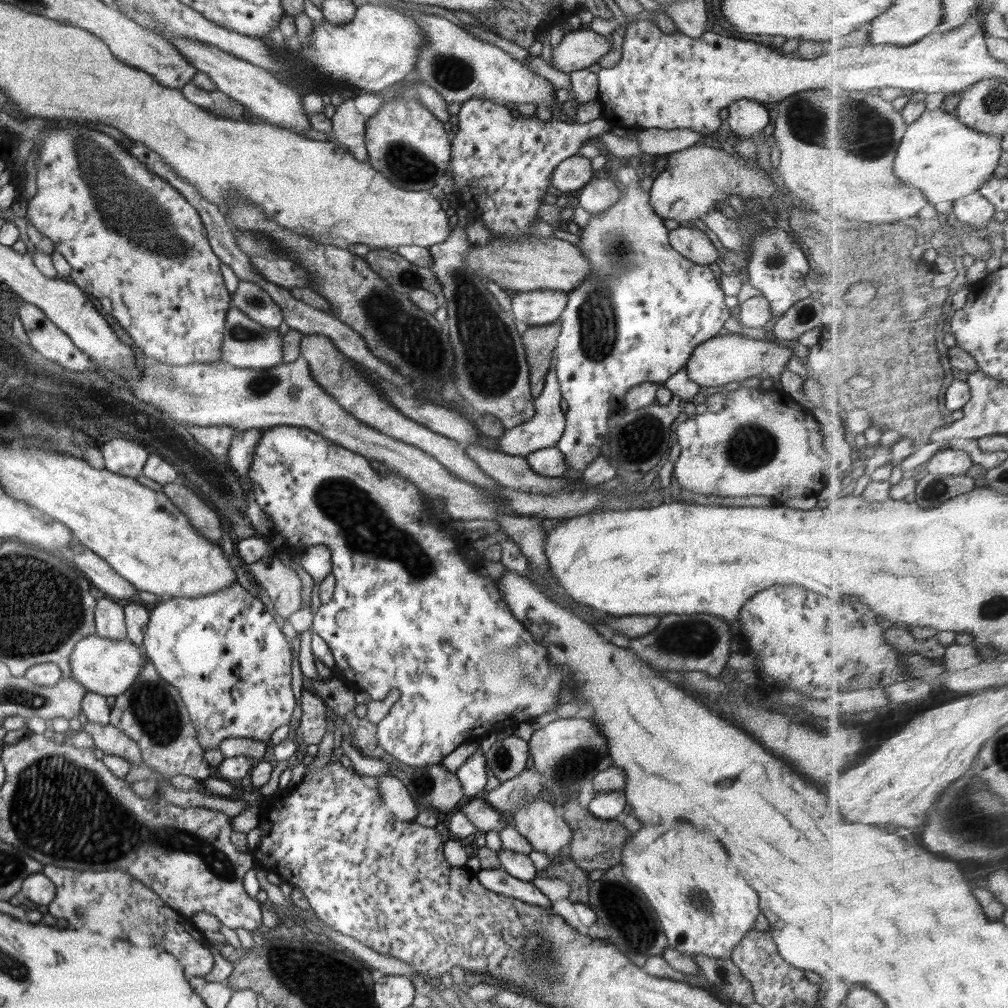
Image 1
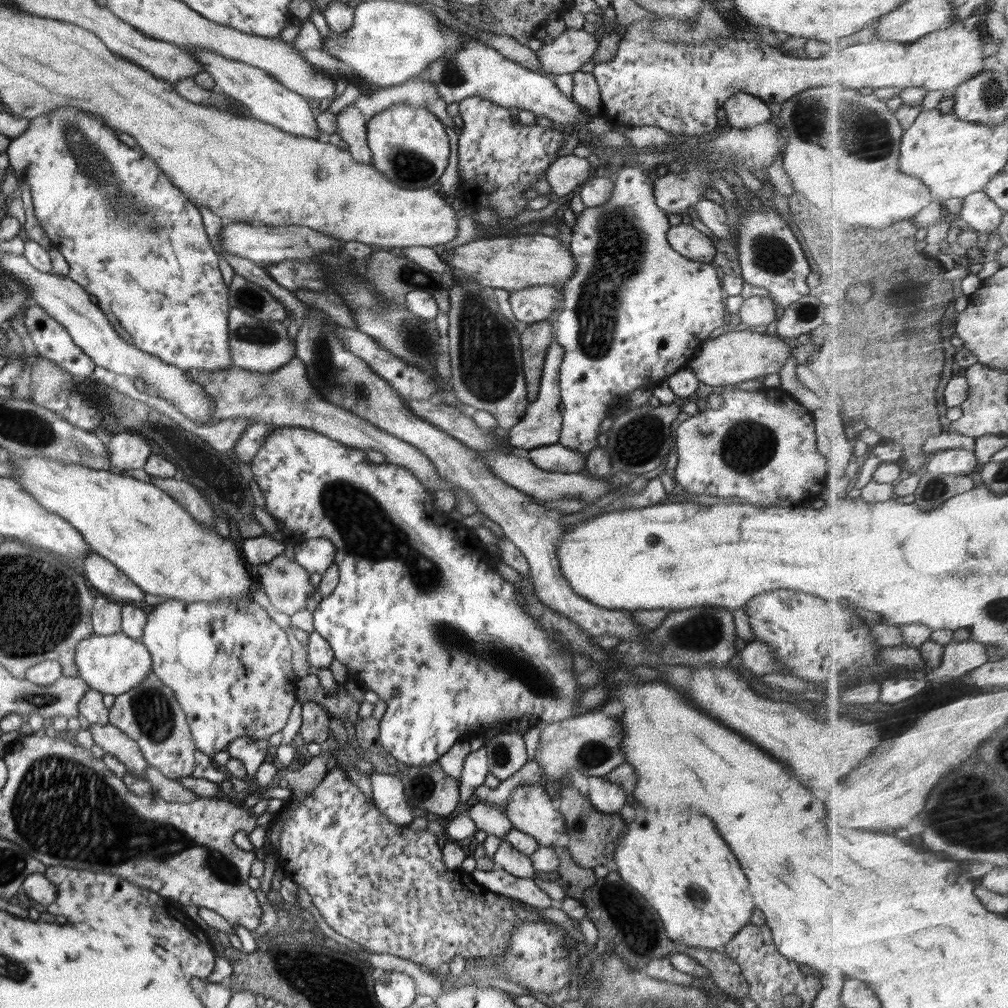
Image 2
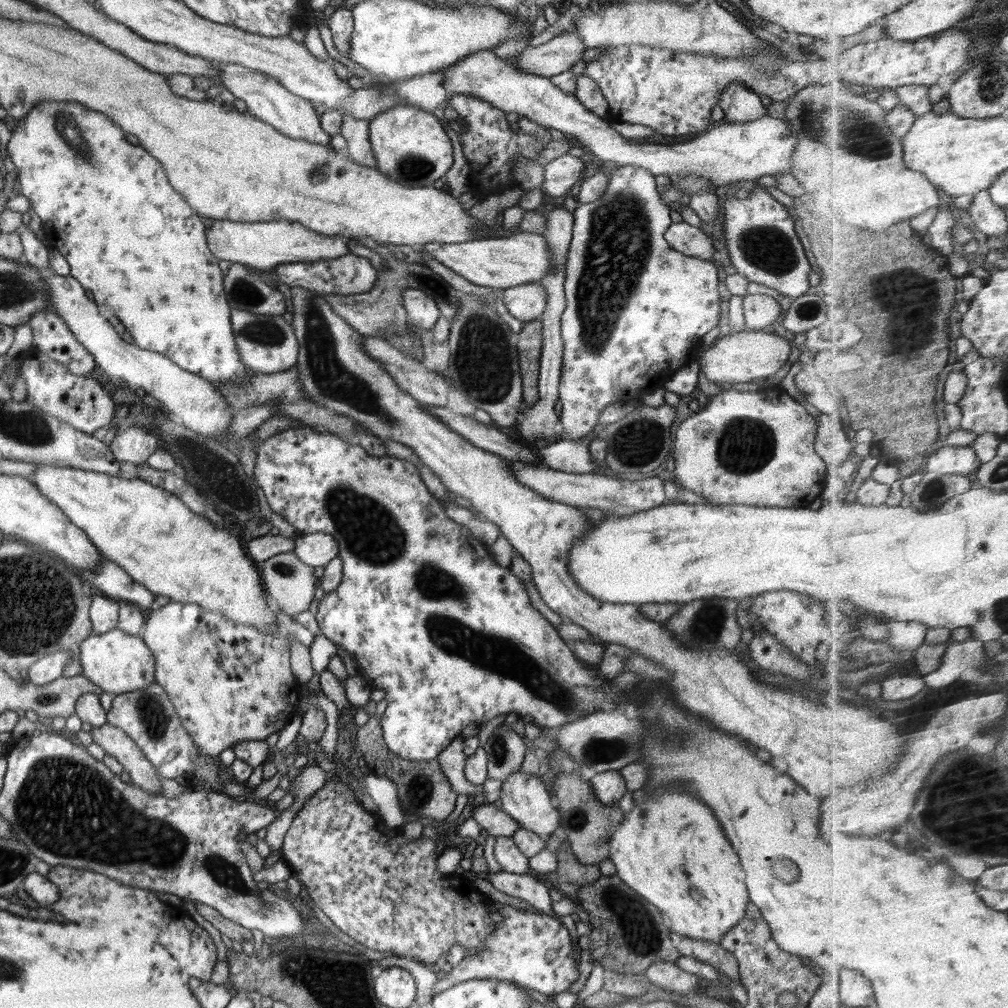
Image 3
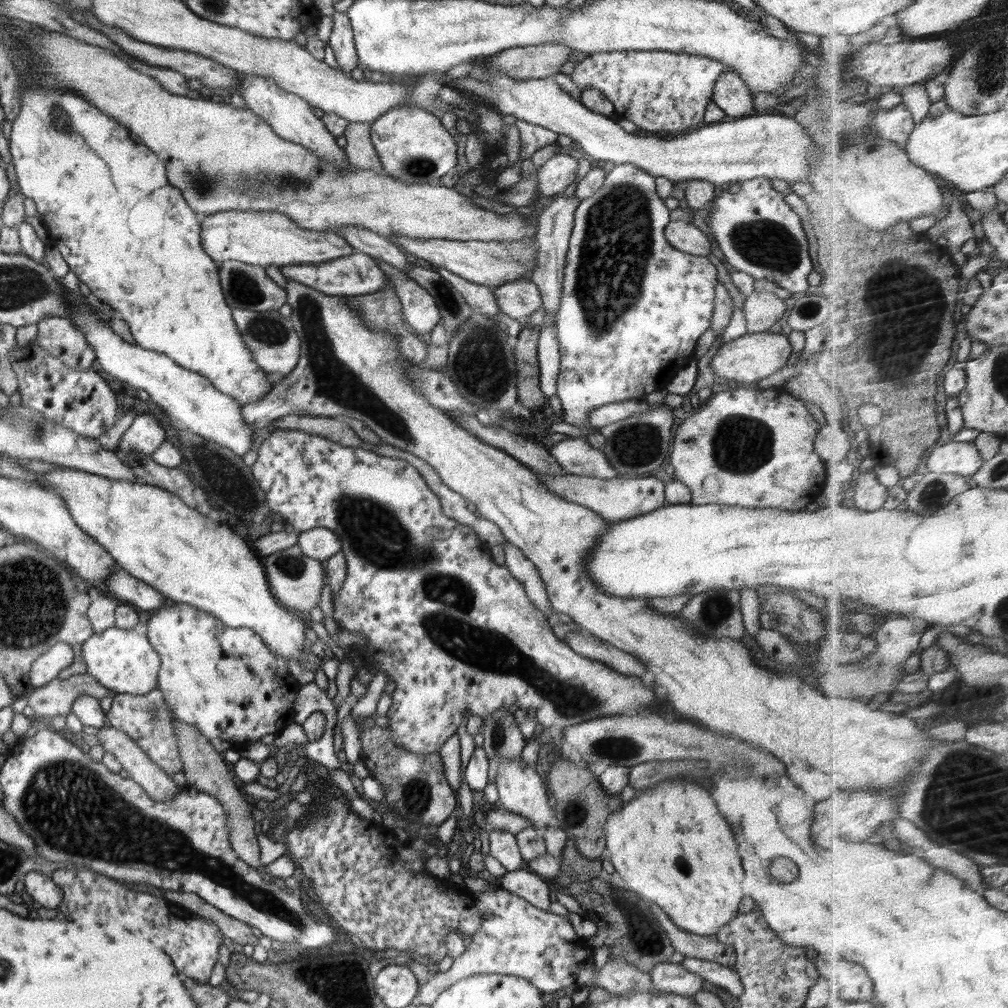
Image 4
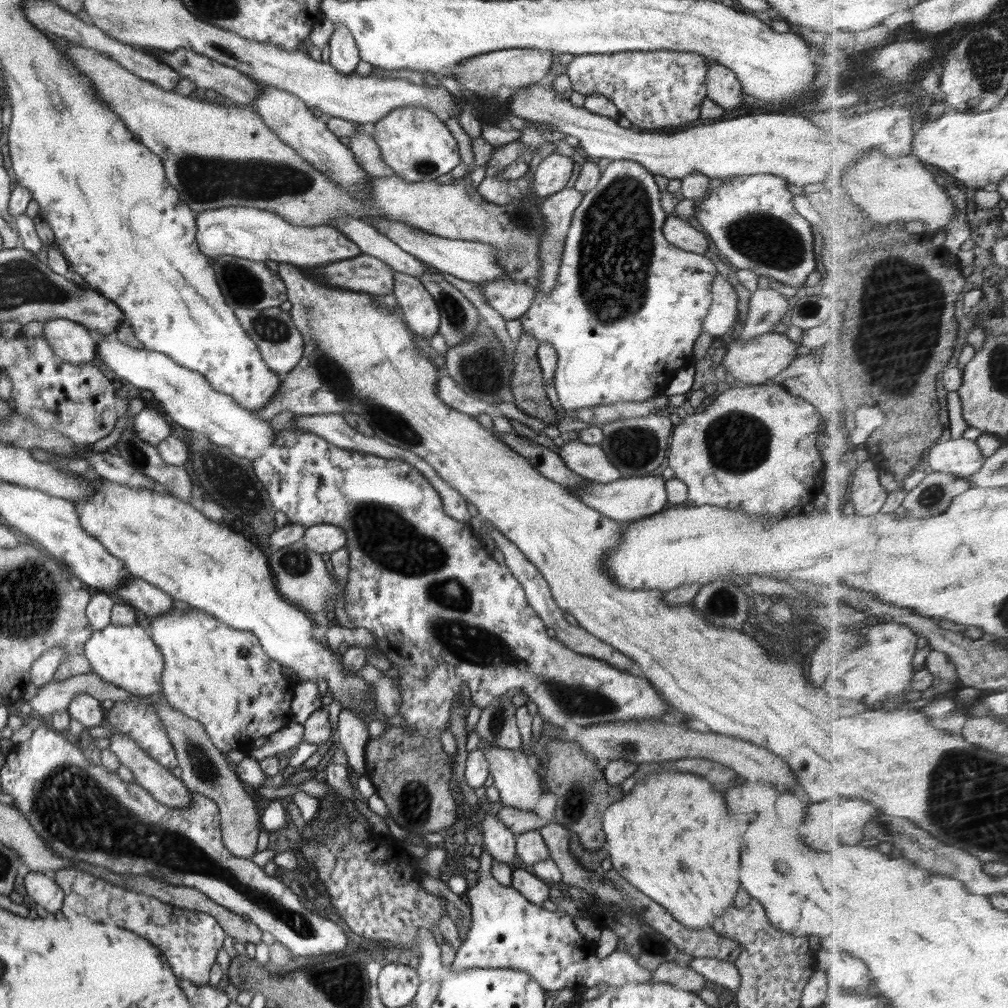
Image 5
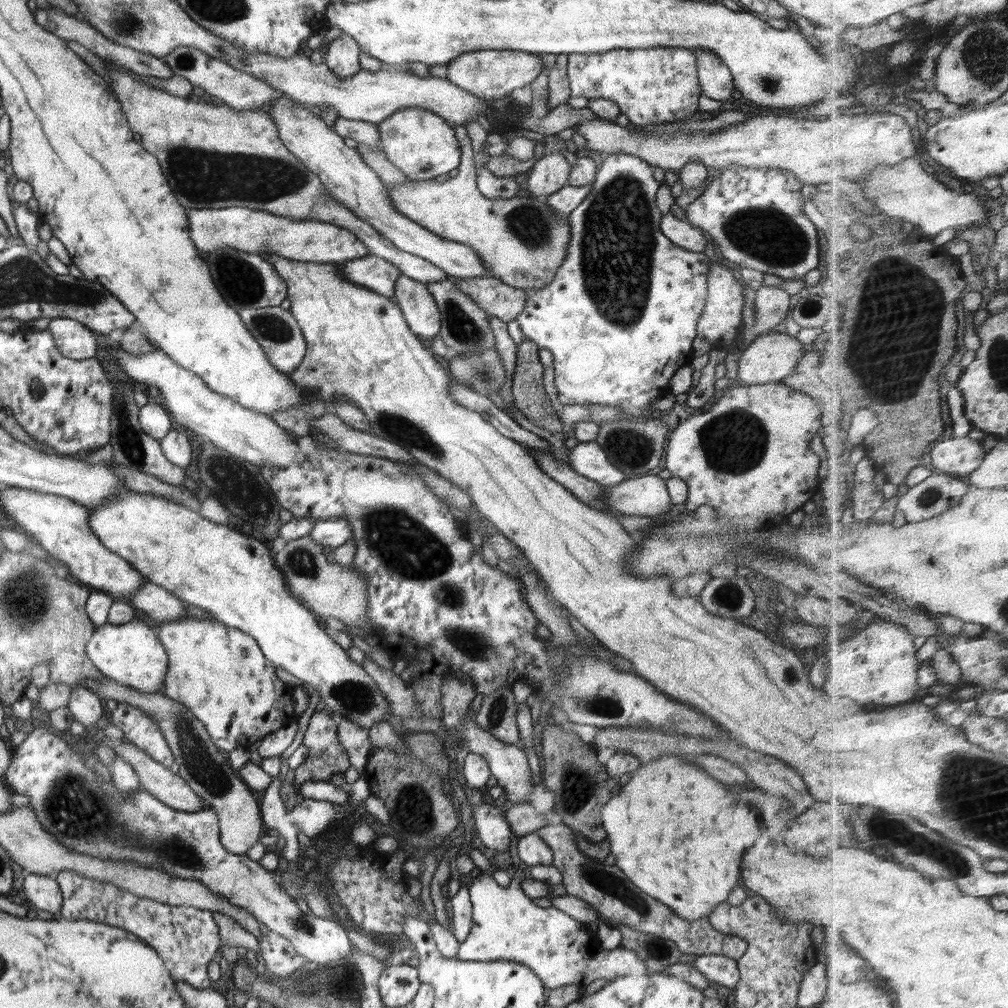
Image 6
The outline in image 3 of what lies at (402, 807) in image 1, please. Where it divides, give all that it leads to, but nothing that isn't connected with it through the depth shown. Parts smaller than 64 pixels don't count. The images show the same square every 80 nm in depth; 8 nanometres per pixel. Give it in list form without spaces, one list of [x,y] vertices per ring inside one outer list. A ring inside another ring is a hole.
[[[372,772],[364,775],[362,780],[376,805],[376,812],[380,812],[380,818],[390,827],[401,828],[406,822],[398,798],[397,784]]]

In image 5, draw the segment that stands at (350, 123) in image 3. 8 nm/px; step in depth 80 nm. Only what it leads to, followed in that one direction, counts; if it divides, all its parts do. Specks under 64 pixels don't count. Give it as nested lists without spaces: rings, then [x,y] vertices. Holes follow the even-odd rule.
[[[360,125],[357,133],[351,136],[349,147],[350,151],[354,153],[356,163],[362,166],[362,169],[370,177],[390,178],[390,176],[396,176],[394,171],[384,163],[382,152],[371,135],[370,125]]]

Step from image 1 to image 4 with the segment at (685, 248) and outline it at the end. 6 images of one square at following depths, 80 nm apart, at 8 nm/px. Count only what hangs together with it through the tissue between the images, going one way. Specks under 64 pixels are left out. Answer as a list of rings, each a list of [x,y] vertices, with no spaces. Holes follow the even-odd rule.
[[[670,220],[665,226],[665,238],[676,250],[692,254],[694,258],[707,257],[711,252],[708,236],[685,220]]]

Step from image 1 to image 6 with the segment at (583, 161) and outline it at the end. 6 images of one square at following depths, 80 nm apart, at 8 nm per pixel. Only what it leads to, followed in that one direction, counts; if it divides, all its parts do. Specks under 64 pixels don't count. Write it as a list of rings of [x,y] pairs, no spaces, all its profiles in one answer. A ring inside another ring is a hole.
[[[548,151],[528,172],[527,183],[531,196],[546,198],[561,190],[568,183],[570,168],[570,164],[562,154]]]

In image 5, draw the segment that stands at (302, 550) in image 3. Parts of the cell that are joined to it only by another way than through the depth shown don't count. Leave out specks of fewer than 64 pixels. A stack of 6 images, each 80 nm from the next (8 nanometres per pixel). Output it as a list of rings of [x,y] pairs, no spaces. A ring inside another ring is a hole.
[[[315,524],[305,528],[302,538],[306,550],[320,554],[330,554],[340,550],[346,544],[346,534],[341,526],[333,524]]]

